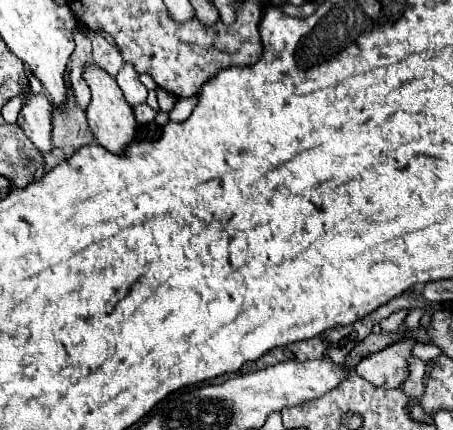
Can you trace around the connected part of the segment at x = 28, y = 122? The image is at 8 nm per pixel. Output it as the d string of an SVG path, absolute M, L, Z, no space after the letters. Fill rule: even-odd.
M31 88L21 92L25 96L25 104L19 112L17 124L23 128L25 136L35 144L37 150L49 152L51 144L51 104L45 94L33 94Z

